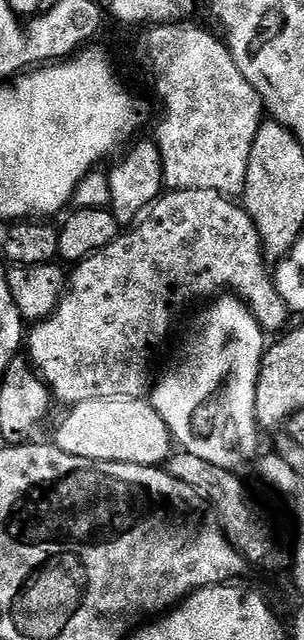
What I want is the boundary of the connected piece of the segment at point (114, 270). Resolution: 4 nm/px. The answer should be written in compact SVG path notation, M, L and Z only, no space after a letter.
M170 190L163 193L162 197L156 199L150 205L150 209L133 226L125 232L119 233L118 238L112 240L112 244L108 244L108 248L100 248L100 252L88 256L71 270L74 271L71 274L69 271L68 285L65 287L62 297L59 298L58 305L42 322L33 323L24 338L24 350L28 355L30 365L38 371L51 395L57 401L59 398L60 401L66 402L65 404L100 400L101 398L145 399L152 386L150 365L154 362L154 353L157 352L158 345L169 336L170 329L174 326L174 298L206 298L209 294L218 296L229 291L231 295L244 300L264 331L278 330L277 332L282 332L287 329L288 311L284 300L280 300L280 292L274 286L272 270L267 263L266 255L262 252L260 232L256 232L256 224L252 224L252 216L248 216L248 212L237 201L231 200L225 194L218 194L214 190Z

